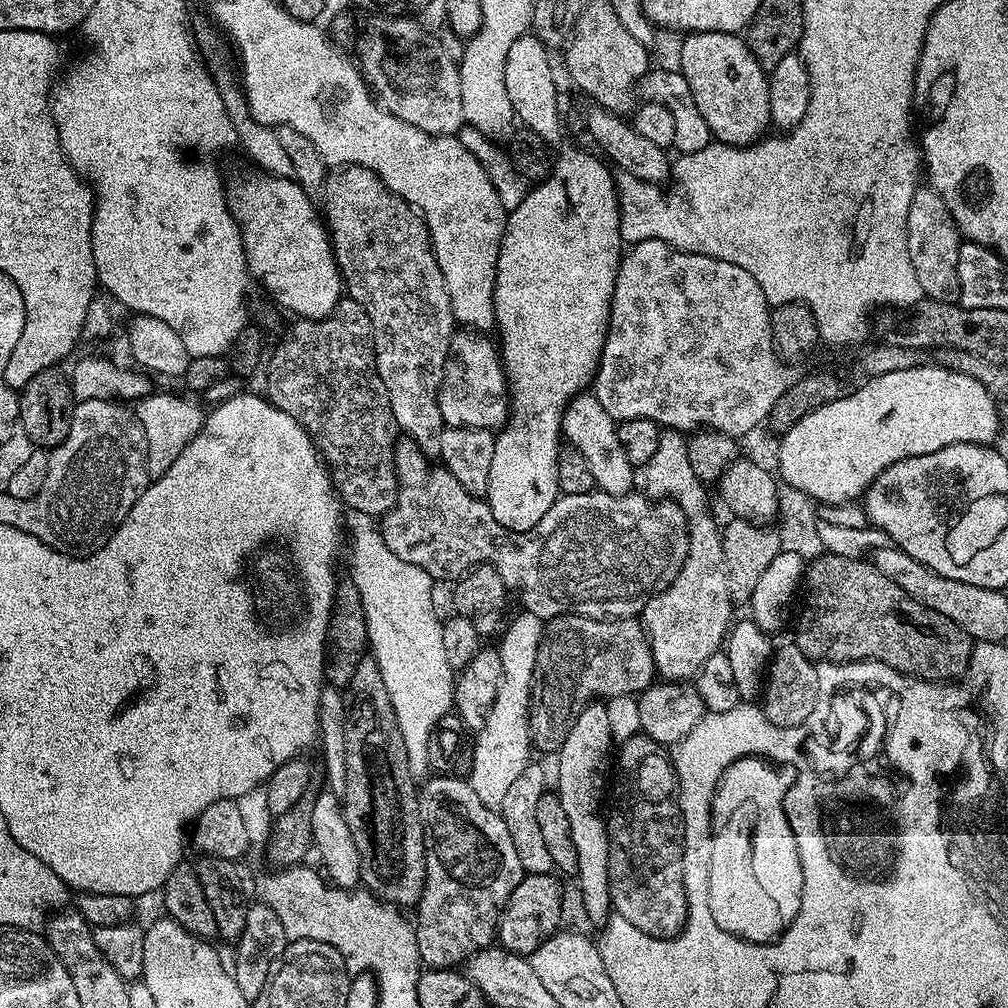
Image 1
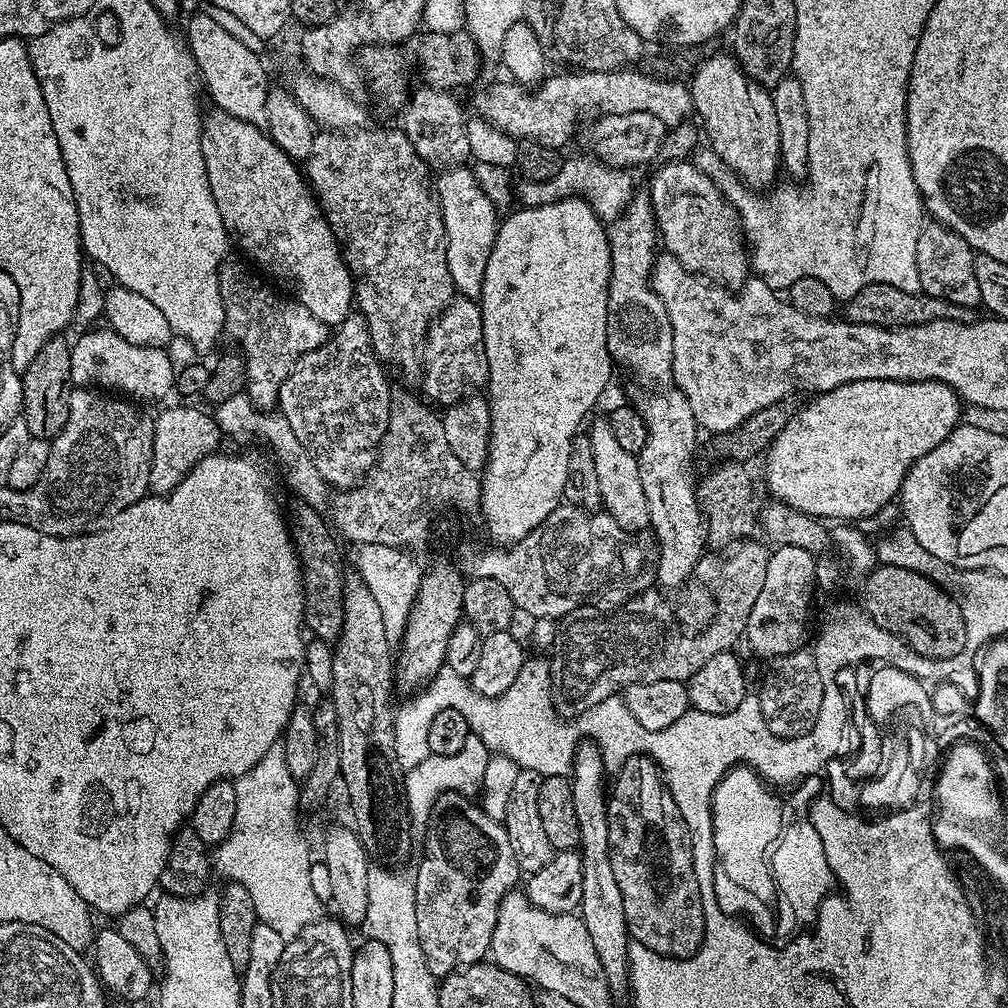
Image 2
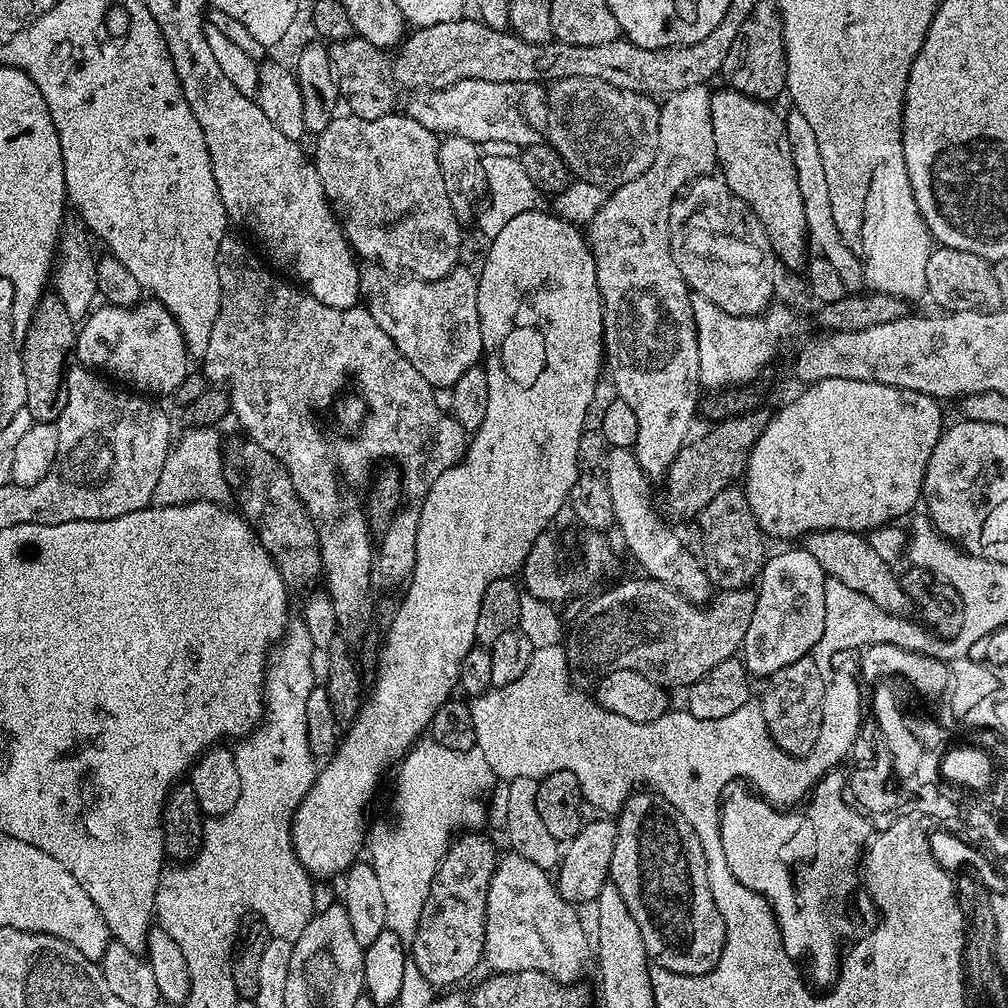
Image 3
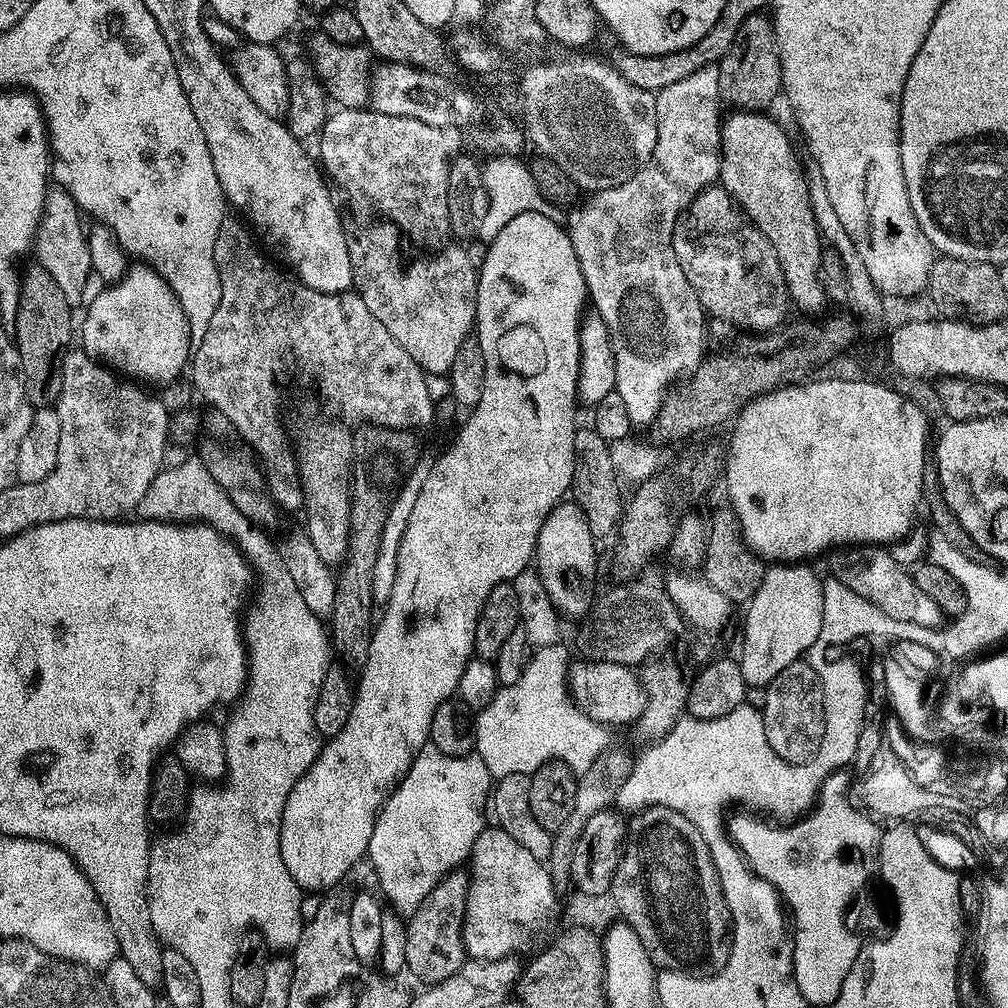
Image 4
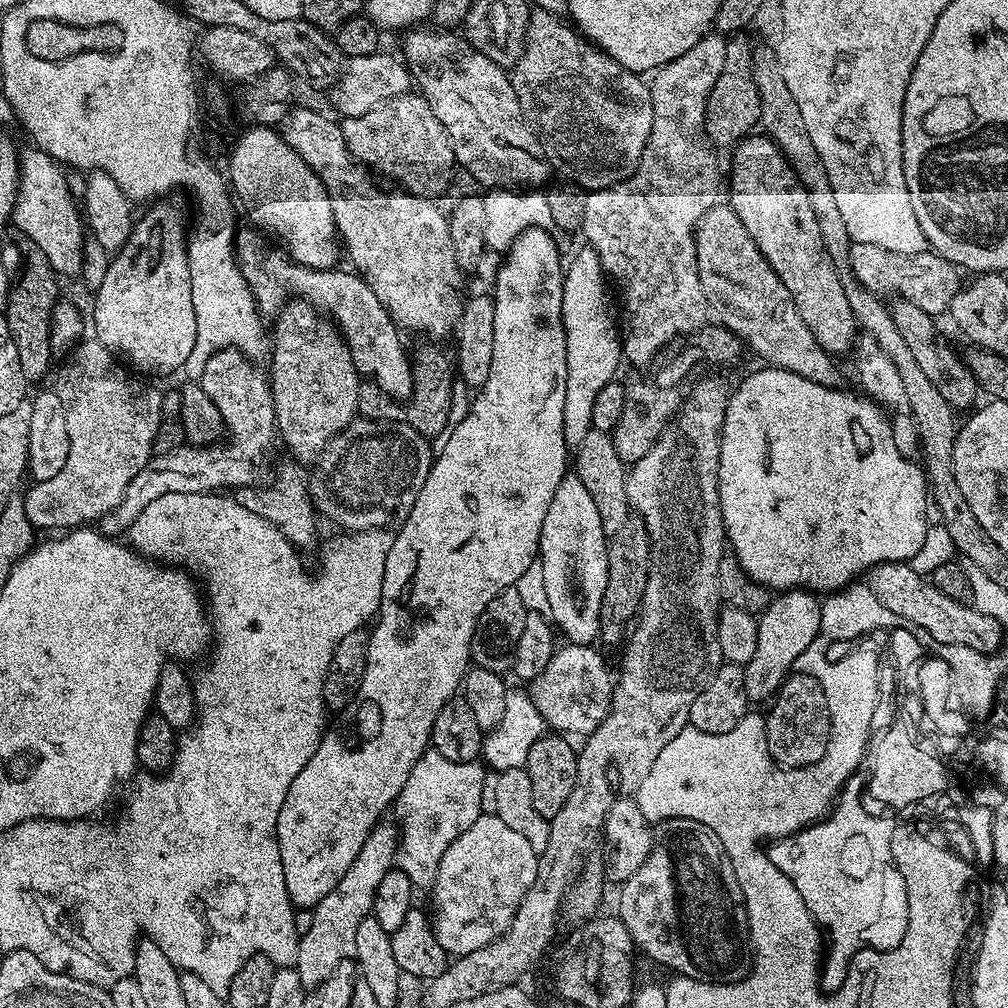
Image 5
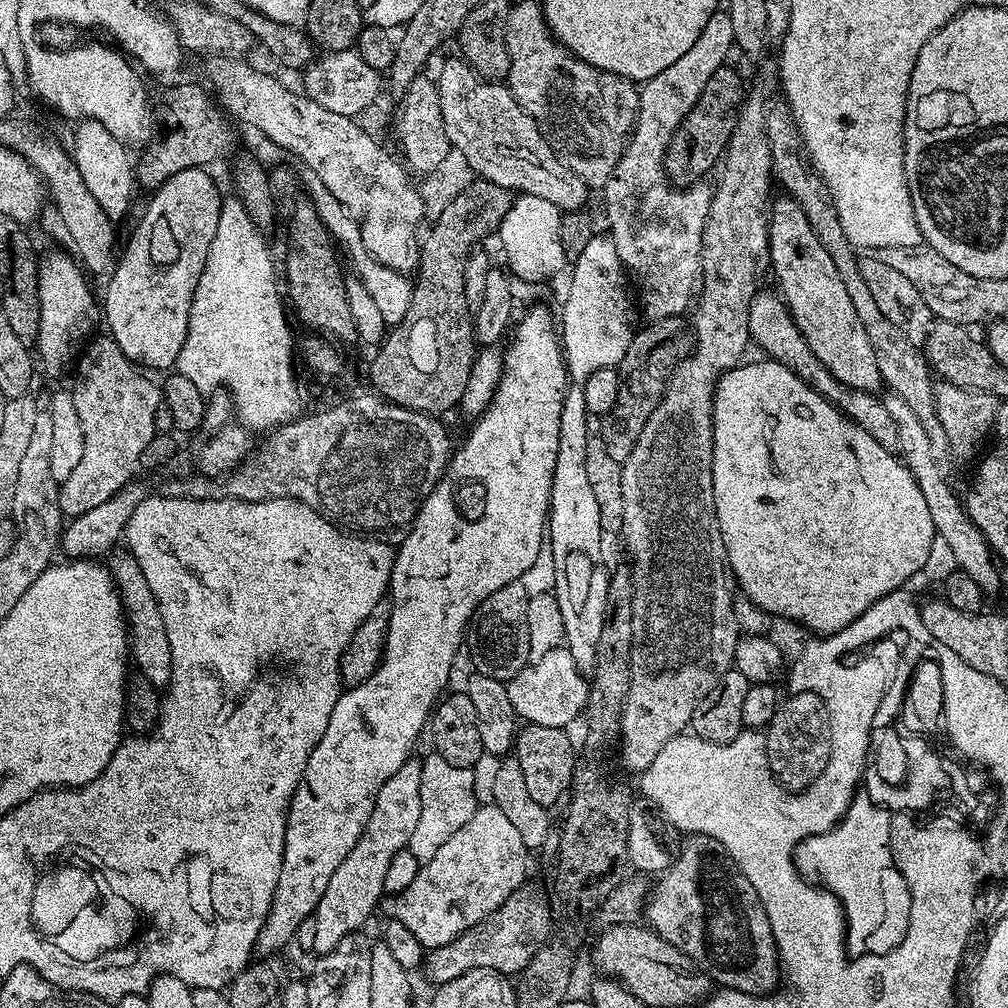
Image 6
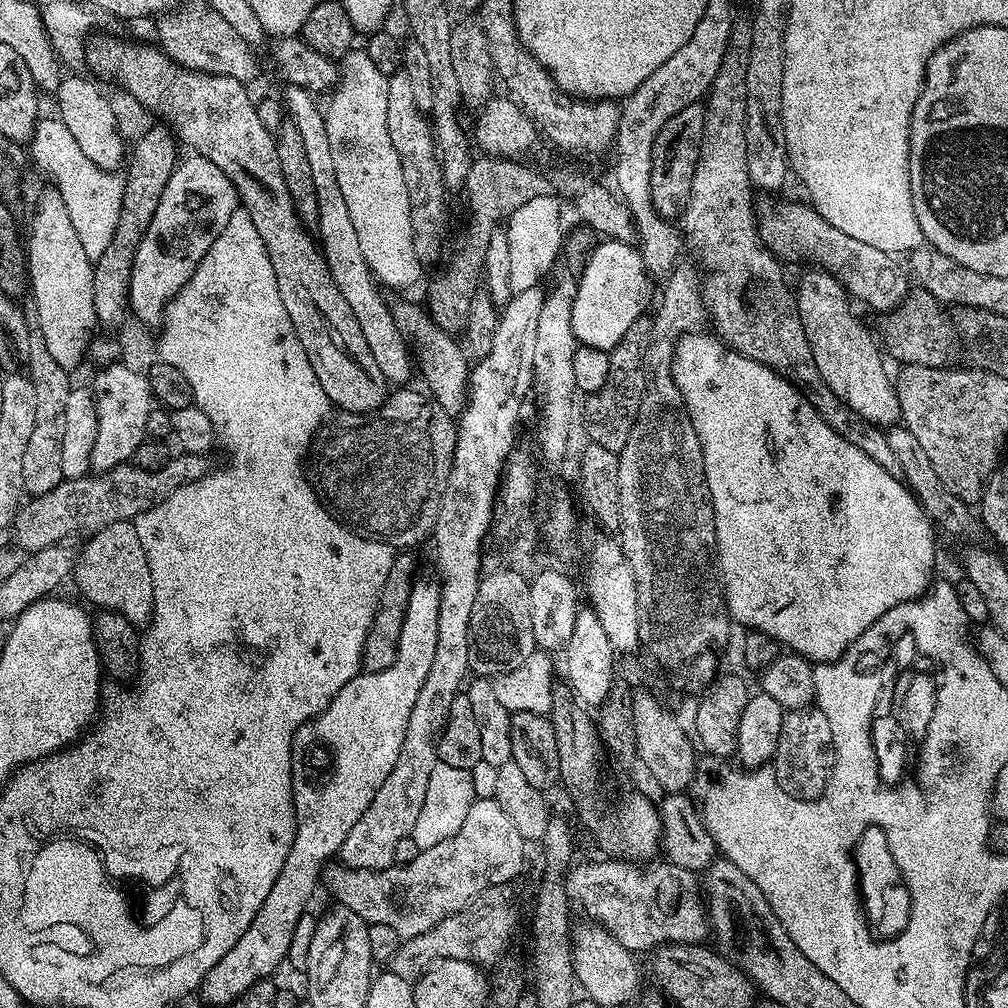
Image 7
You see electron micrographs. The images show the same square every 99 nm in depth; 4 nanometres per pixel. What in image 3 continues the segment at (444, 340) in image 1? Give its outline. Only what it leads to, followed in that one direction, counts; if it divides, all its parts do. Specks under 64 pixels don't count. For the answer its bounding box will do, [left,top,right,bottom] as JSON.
[314,114,462,282]

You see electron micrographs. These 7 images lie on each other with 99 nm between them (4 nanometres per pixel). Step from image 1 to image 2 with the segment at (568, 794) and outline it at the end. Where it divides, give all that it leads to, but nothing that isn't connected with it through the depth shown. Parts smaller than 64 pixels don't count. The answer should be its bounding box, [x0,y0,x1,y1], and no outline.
[570,740,630,992]

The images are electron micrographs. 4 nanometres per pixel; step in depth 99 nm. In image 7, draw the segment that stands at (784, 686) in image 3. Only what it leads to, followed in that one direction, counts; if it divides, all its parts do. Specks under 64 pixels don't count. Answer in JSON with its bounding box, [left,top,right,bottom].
[770,708,833,801]

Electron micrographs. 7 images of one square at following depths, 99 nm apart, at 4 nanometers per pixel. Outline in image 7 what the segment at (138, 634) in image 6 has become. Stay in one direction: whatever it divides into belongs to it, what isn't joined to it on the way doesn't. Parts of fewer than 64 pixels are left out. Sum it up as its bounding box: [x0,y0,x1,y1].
[74,520,154,626]

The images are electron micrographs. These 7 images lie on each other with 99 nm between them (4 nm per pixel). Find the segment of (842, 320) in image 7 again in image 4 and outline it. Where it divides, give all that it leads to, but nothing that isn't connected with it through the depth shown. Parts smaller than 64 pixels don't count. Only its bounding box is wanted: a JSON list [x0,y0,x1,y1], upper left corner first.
[719,111,830,314]

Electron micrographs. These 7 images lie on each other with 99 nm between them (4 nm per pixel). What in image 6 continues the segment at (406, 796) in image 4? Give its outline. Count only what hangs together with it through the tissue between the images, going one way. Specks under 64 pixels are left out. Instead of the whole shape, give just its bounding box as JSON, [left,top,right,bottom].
[407,754,478,862]

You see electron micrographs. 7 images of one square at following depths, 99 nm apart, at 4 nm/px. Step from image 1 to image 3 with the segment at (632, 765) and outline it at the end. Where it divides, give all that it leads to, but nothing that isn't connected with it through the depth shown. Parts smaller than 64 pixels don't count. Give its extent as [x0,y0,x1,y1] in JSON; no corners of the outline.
[610,790,726,976]

